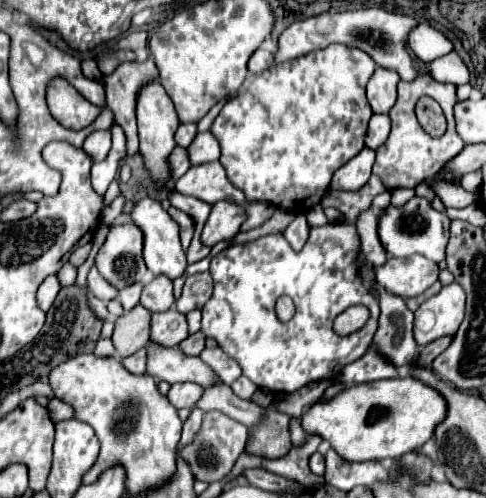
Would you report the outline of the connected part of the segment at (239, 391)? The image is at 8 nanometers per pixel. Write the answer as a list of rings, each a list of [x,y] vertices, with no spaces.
[[[242,376],[242,378],[236,378],[232,384],[230,384],[230,388],[234,390],[234,394],[236,396],[240,396],[240,398],[250,398],[254,392],[256,392],[256,384],[254,382],[250,382],[246,376]]]

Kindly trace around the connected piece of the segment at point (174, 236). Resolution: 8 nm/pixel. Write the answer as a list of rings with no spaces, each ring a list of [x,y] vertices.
[[[154,198],[138,200],[136,208],[132,212],[132,222],[138,222],[138,226],[142,226],[142,232],[146,234],[146,240],[144,240],[144,260],[146,260],[148,270],[154,276],[168,276],[170,280],[176,280],[176,278],[184,276],[188,262],[186,262],[186,252],[180,246],[178,226],[170,220],[170,216],[162,208],[160,200],[154,200]]]

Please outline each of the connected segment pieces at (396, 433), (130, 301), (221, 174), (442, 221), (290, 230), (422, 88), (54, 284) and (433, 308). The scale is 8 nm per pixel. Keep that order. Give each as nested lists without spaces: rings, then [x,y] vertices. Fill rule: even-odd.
[[[412,376],[352,384],[328,400],[312,404],[300,418],[306,434],[316,434],[346,460],[400,458],[432,438],[434,426],[446,414],[444,398]]]
[[[136,282],[134,286],[126,286],[120,290],[120,304],[124,306],[124,310],[132,310],[138,304],[142,288],[144,288],[144,284]]]
[[[220,162],[190,166],[190,170],[176,180],[174,188],[186,196],[194,196],[208,204],[214,204],[220,200],[242,204],[246,200],[242,190],[232,186]]]
[[[422,196],[410,198],[404,206],[388,206],[384,214],[378,218],[378,238],[384,250],[396,258],[418,252],[434,262],[442,262],[448,242],[448,232],[450,232],[450,218],[444,212],[434,210],[430,200]]]
[[[298,214],[294,218],[294,222],[284,230],[284,236],[290,242],[290,246],[294,246],[294,250],[300,250],[306,244],[308,234],[310,234],[310,226],[308,226],[304,214]]]
[[[420,74],[412,82],[402,80],[398,84],[398,100],[388,114],[390,120],[392,120],[392,132],[390,132],[388,140],[384,142],[384,146],[380,146],[376,150],[376,162],[374,162],[374,168],[372,168],[372,172],[382,178],[382,182],[386,184],[388,190],[416,188],[420,182],[436,176],[438,170],[448,160],[452,160],[456,154],[460,154],[460,150],[466,146],[466,142],[456,132],[456,122],[454,122],[454,104],[456,102],[458,102],[456,86],[448,84],[448,82],[438,82],[430,74]],[[420,96],[430,96],[442,106],[444,116],[448,120],[448,130],[442,138],[428,136],[422,130],[422,126],[418,124],[418,118],[414,114],[414,106],[416,106]]]
[[[56,274],[46,276],[46,280],[40,284],[40,288],[38,288],[38,292],[36,292],[38,308],[46,312],[46,310],[52,306],[52,302],[54,302],[54,298],[56,298],[56,294],[58,294],[58,290],[60,290],[60,288],[62,288],[62,286],[60,286],[60,282],[58,282],[58,276],[56,276]]]
[[[458,282],[444,286],[438,294],[420,304],[414,312],[414,338],[418,346],[426,346],[440,336],[456,334],[464,318],[466,294]]]

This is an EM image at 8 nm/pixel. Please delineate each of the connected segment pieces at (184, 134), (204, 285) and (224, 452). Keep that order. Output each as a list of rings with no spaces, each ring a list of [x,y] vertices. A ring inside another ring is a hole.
[[[196,122],[180,124],[180,128],[178,128],[178,132],[176,132],[176,142],[178,142],[178,146],[190,146],[194,138],[196,138]]]
[[[208,272],[188,276],[182,290],[182,298],[176,300],[176,308],[188,314],[190,310],[202,308],[210,300],[210,296],[212,296],[212,276]]]
[[[208,412],[200,426],[200,434],[196,434],[194,440],[188,446],[184,446],[180,454],[182,460],[190,466],[194,480],[216,482],[222,480],[232,470],[238,456],[244,452],[246,438],[248,438],[248,428],[244,424],[238,424],[236,420],[228,418],[222,412]]]

